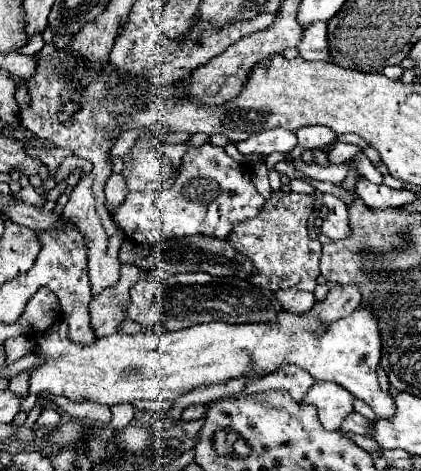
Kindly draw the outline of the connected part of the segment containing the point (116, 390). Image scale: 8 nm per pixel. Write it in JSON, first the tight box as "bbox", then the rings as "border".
{"bbox":[28,307,396,419],"border":[[[360,307],[350,317],[344,317],[330,327],[320,327],[320,323],[312,317],[282,313],[278,315],[278,323],[250,323],[250,325],[230,325],[222,321],[200,323],[190,329],[180,331],[166,331],[166,333],[138,333],[138,335],[124,335],[114,333],[102,339],[96,339],[92,345],[74,343],[68,337],[68,323],[64,319],[54,321],[44,335],[38,339],[36,355],[44,359],[38,367],[28,369],[30,379],[30,393],[52,393],[64,395],[68,401],[92,401],[106,407],[114,407],[120,403],[144,401],[144,399],[178,399],[184,391],[190,391],[196,385],[210,385],[222,383],[224,379],[240,377],[248,371],[256,373],[272,373],[286,363],[294,363],[306,369],[316,381],[334,381],[346,387],[354,397],[368,403],[378,419],[392,419],[396,415],[394,397],[380,389],[376,379],[376,367],[380,363],[380,339],[378,339],[378,325],[370,319],[370,313]]]}

